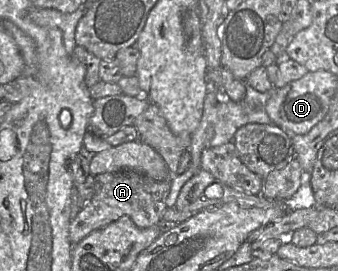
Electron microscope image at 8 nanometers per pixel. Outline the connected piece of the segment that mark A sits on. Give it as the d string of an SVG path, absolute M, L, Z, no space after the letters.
M135 171L98 174L95 176L91 202L69 223L69 240L72 247L91 232L107 226L122 216L129 216L139 228L158 225L167 208L166 199L170 189L171 180L156 181Z

